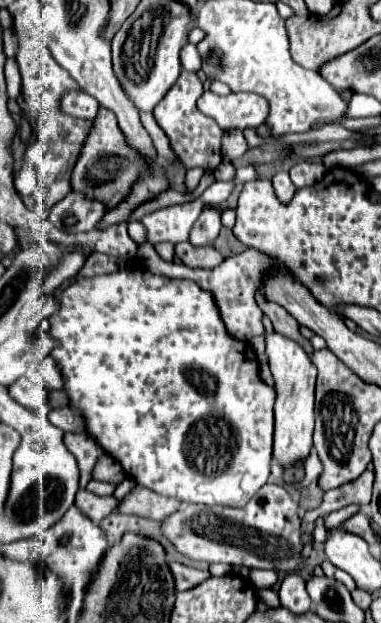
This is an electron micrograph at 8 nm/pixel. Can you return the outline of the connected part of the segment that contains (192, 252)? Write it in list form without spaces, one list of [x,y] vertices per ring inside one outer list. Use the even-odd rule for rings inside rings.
[[[188,241],[176,243],[174,245],[174,253],[188,267],[204,267],[204,269],[210,269],[210,267],[216,267],[216,265],[220,265],[224,261],[224,257],[212,245],[194,247]]]

